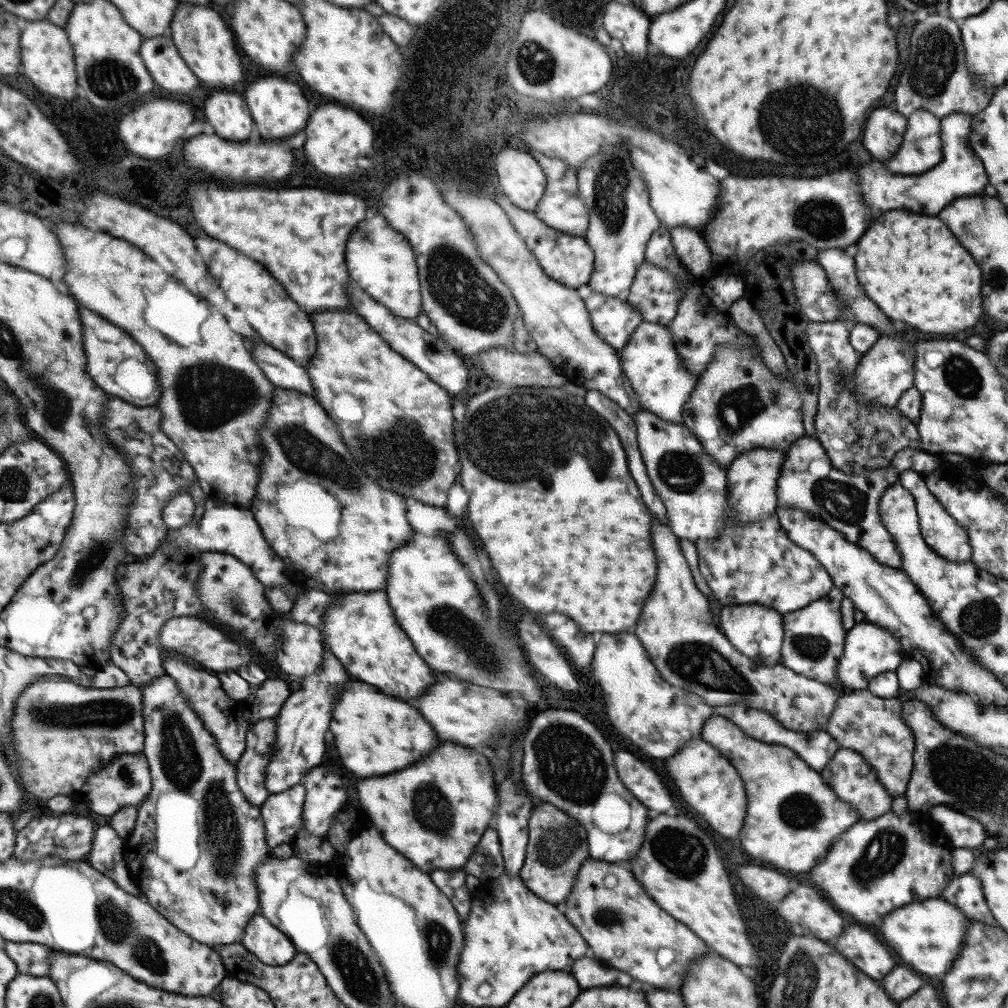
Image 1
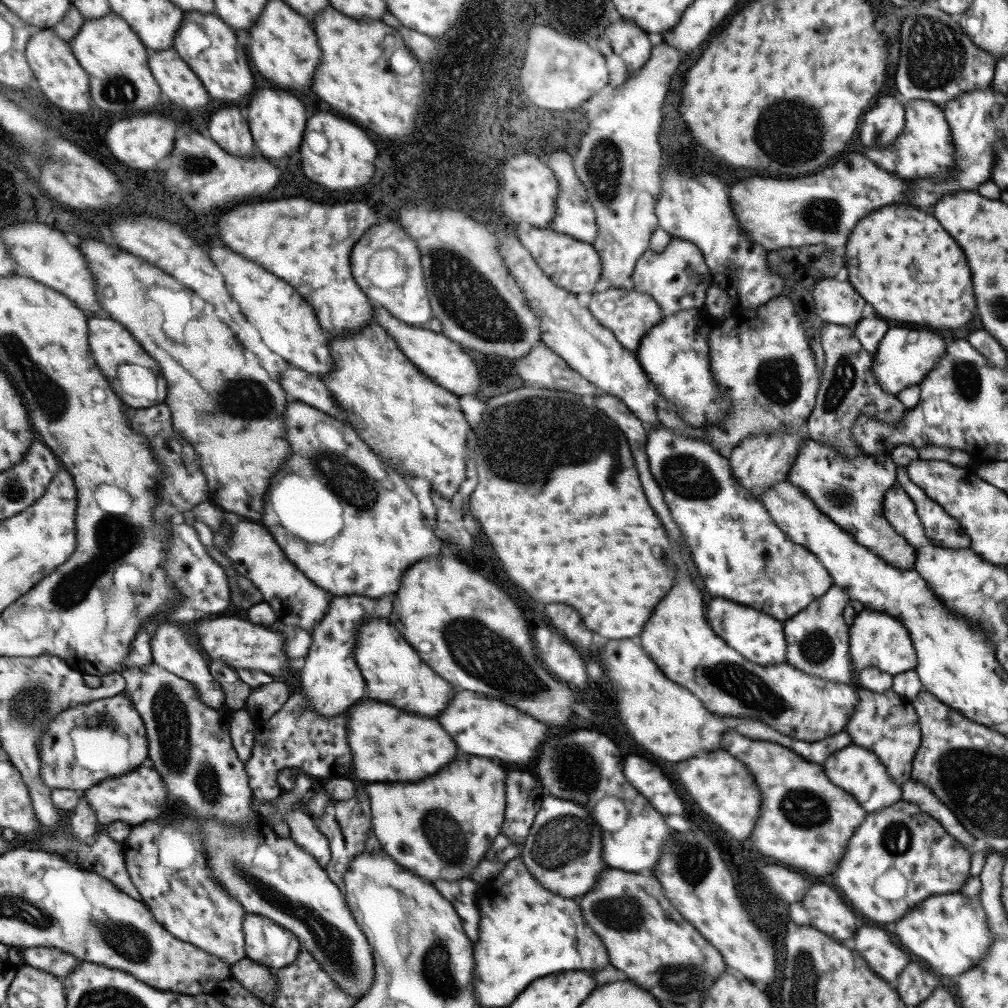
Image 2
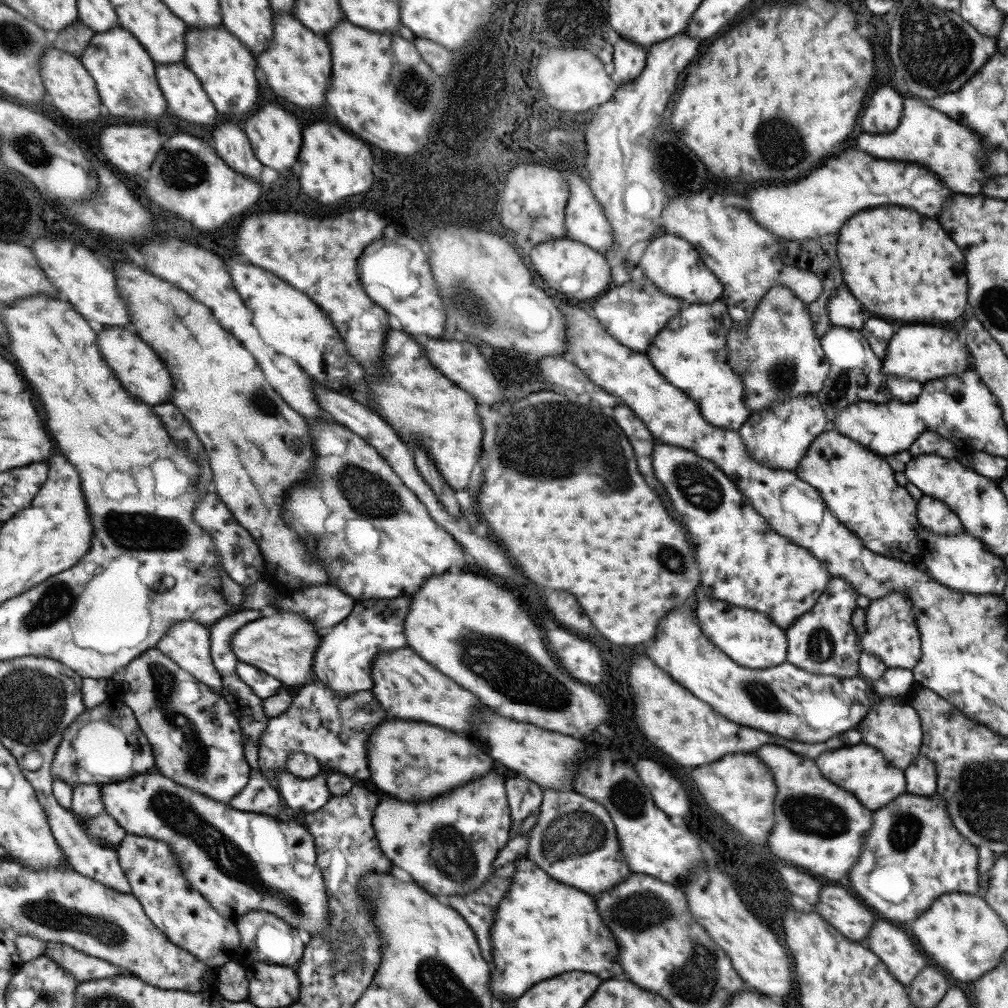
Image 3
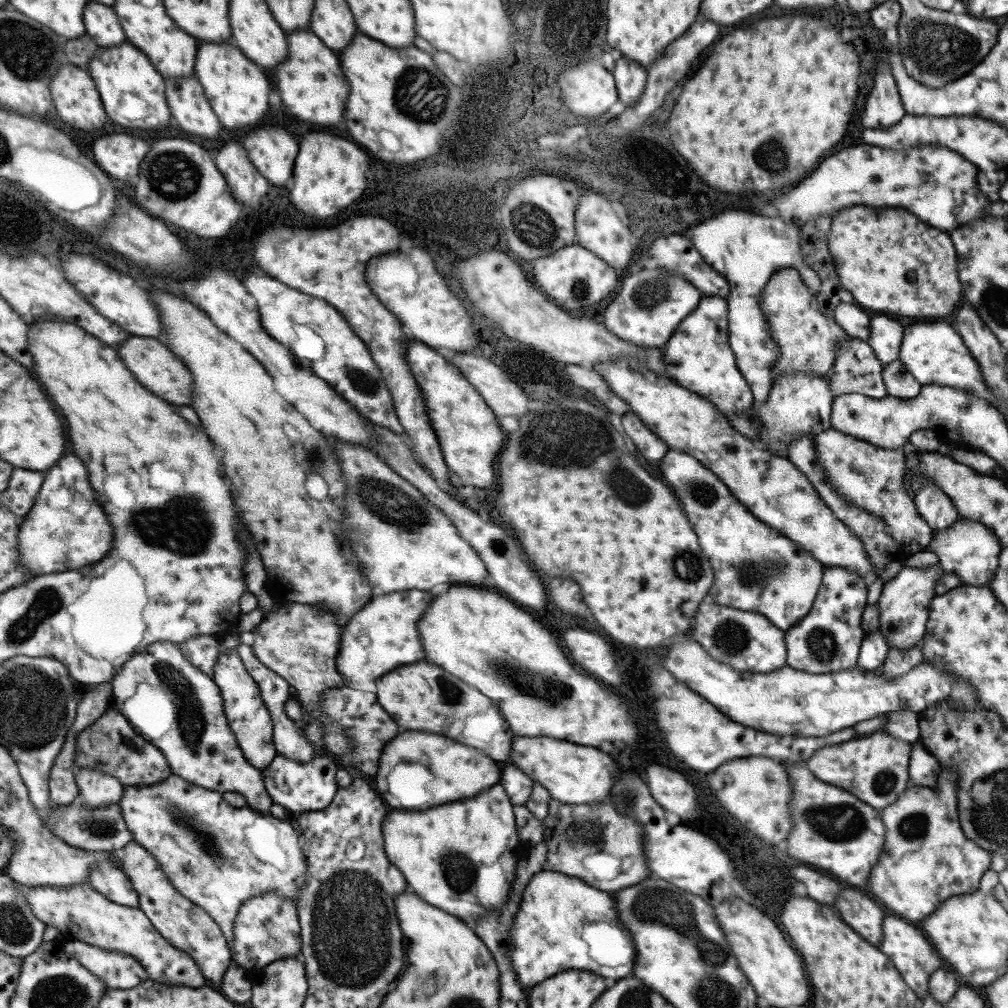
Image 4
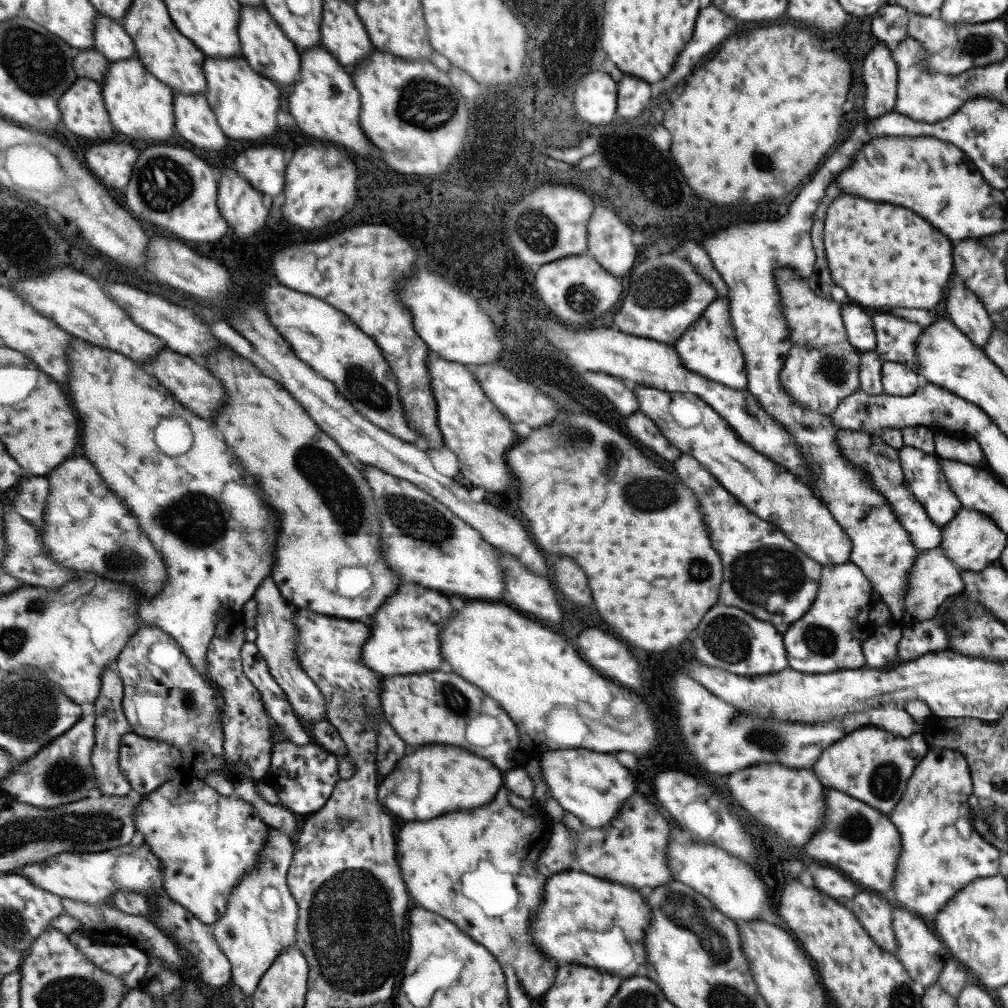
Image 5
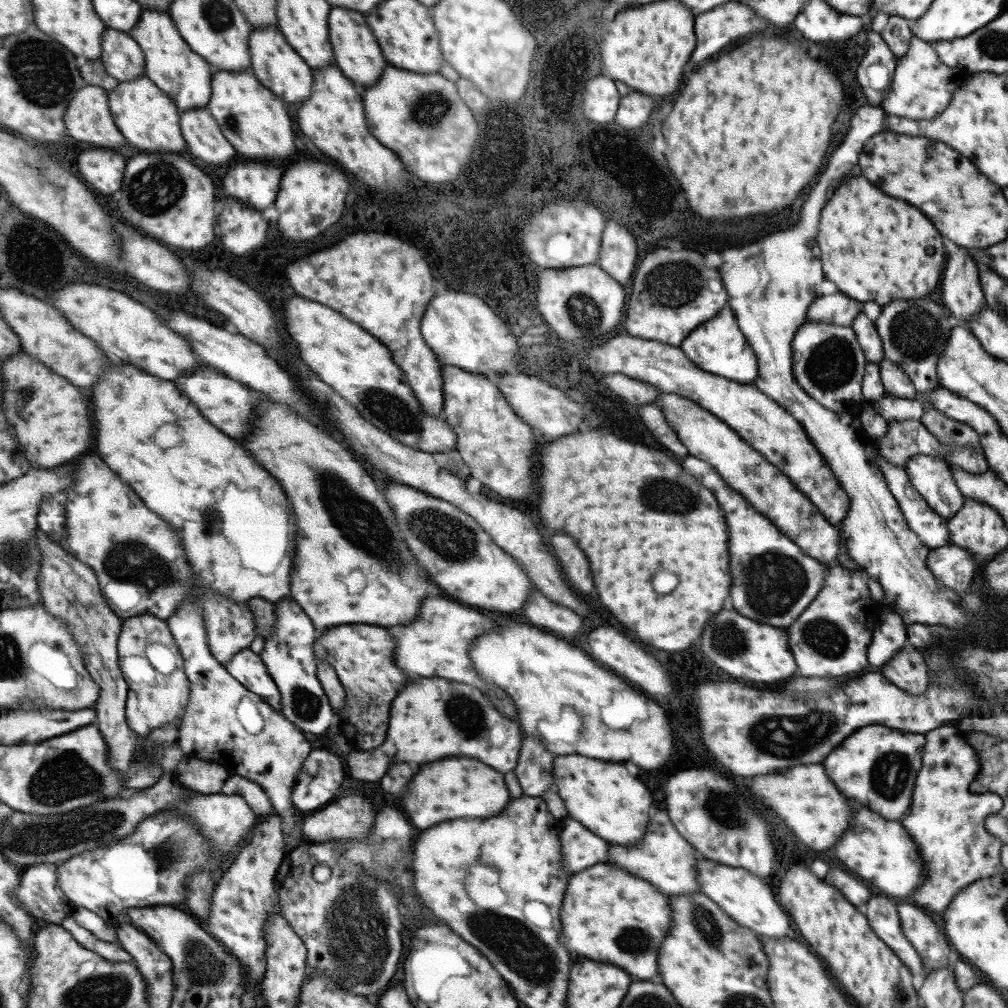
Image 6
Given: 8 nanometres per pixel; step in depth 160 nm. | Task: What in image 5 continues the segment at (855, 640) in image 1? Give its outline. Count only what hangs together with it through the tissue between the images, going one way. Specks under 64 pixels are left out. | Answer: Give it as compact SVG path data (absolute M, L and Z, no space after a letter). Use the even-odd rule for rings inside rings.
M935 547L931 550L921 551L915 557L906 588L907 592L902 598L903 616L896 621L892 621L901 630L909 629L923 620L929 620L934 616L937 607L943 603L943 600L963 593L965 585L961 581L961 570L957 569L948 558L942 555L942 550L939 547Z

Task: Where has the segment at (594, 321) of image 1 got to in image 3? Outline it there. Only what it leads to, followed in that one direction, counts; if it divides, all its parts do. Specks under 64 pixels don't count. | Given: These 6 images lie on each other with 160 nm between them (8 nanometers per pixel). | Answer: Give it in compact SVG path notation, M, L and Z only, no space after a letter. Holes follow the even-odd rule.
M644 275L635 281L628 281L618 286L610 286L608 290L603 292L601 298L597 297L593 306L589 308L590 313L606 328L607 334L612 336L619 344L630 348L632 351L643 353L650 345L651 339L659 329L664 327L664 324L683 306L679 298L667 296L660 290L656 289Z

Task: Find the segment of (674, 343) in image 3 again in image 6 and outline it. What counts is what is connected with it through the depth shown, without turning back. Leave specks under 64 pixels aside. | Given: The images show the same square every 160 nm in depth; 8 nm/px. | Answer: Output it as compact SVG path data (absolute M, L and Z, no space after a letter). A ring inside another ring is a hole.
M728 305L722 306L709 320L693 328L687 338L679 344L683 354L693 362L699 364L701 370L723 376L739 384L749 384L757 376L757 362L755 356L749 352L747 341L741 336L733 311Z

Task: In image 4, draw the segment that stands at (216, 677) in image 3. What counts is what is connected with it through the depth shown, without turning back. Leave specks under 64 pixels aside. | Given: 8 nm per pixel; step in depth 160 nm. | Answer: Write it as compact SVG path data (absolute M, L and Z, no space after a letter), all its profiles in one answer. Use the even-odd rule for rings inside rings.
M197 636L197 638L179 643L187 660L209 676L214 676L215 666L220 657L220 643L218 636Z

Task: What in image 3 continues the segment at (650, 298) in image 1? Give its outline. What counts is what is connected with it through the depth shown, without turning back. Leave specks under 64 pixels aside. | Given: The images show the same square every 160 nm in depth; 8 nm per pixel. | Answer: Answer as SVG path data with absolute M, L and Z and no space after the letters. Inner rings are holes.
M664 234L653 239L641 254L637 264L644 277L667 296L679 298L681 304L709 303L719 299L723 286L717 277L701 262L697 251L685 240Z

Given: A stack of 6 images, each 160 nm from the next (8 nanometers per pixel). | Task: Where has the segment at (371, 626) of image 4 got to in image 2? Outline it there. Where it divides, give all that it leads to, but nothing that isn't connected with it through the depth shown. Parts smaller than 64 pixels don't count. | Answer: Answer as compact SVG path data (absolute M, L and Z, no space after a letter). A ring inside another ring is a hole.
M389 594L383 598L367 596L337 596L333 598L330 609L315 626L312 637L314 642L305 663L299 666L300 684L309 703L320 716L337 716L353 707L366 697L368 684L355 658L357 634L363 624L371 624L371 619L383 617L389 619L394 611L395 596Z

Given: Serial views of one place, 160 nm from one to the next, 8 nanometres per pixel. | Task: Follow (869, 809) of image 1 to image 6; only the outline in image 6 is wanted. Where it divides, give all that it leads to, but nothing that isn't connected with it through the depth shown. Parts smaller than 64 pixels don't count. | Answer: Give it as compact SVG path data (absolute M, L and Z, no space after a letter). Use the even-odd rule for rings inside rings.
M869 725L851 733L839 748L831 750L823 760L825 774L847 798L855 798L863 806L879 812L887 820L898 821L909 808L911 791L920 767L924 735L909 734L881 725Z

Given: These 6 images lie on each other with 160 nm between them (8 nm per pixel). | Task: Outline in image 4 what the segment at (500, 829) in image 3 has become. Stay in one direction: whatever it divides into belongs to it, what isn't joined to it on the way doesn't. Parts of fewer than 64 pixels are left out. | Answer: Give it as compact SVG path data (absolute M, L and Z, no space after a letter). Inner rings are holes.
M501 783L477 796L431 808L425 812L391 810L383 821L386 853L407 876L412 891L429 904L463 919L473 929L486 913L477 900L477 872L483 864L501 864L507 882L514 879L513 850L522 846L518 839L513 802Z

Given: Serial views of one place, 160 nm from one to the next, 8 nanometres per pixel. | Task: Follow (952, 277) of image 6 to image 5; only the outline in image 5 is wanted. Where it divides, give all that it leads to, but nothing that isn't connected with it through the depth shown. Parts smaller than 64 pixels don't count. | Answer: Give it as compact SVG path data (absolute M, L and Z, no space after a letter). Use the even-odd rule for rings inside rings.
M961 283L953 284L945 297L945 310L953 323L977 348L983 350L992 331L992 322L979 299Z

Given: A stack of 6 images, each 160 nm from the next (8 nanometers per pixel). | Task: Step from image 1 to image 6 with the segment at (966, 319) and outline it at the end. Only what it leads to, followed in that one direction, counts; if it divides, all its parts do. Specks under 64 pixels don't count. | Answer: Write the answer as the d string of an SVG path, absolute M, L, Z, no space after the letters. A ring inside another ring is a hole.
M859 173L857 178L841 184L821 208L817 248L821 250L825 278L833 282L839 292L853 300L875 302L881 306L893 300L917 300L929 296L935 286L939 286L945 256L941 234L919 210L903 204L901 200L891 200L889 196L881 194L865 178L861 178Z

